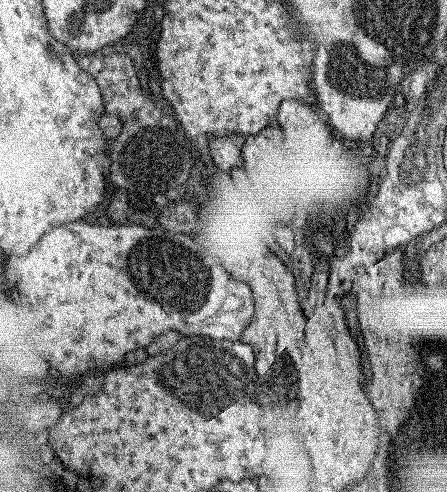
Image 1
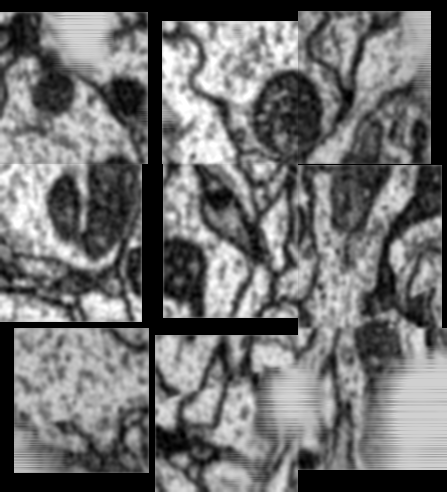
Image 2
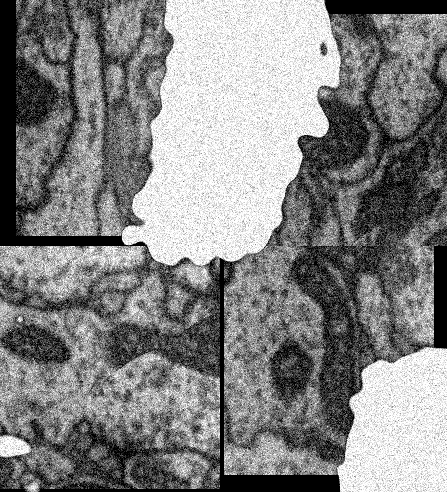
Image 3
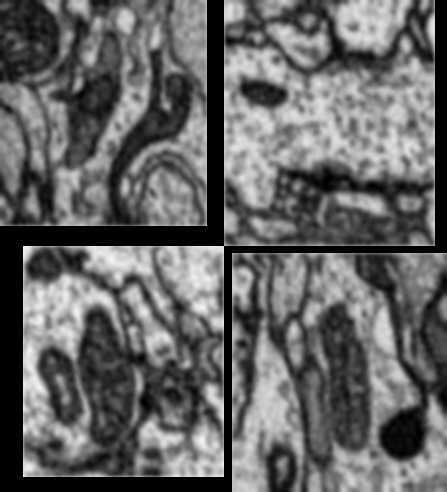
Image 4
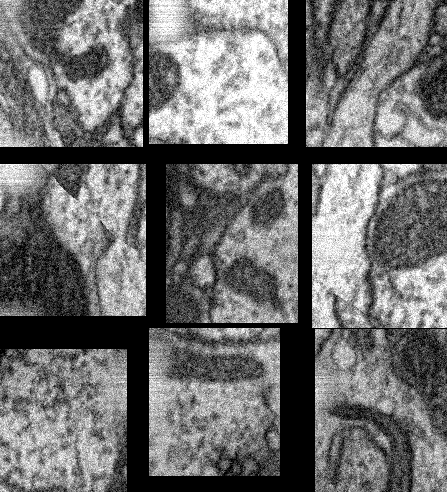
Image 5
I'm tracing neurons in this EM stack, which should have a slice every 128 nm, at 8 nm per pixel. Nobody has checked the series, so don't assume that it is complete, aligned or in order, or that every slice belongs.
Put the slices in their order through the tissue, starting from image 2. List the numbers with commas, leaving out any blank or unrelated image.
2, 4, 3, 5, 1

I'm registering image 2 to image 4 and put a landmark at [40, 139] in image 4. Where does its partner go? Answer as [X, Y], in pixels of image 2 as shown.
[309, 206]

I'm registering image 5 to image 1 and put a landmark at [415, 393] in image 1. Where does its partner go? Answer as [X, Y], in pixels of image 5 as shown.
[61, 225]

